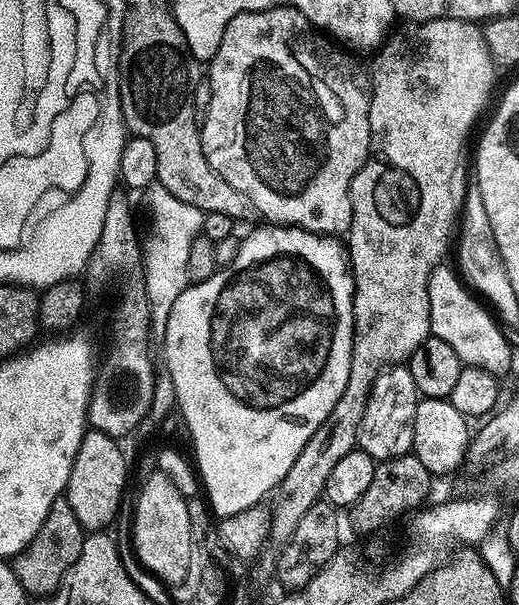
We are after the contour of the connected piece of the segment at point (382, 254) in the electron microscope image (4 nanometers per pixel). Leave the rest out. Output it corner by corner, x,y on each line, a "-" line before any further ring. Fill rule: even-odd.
444,18
443,20
423,20
421,22
410,22
399,30
391,31
390,35
386,37
384,43
373,53
374,61
368,67
368,79
370,81
370,157
364,162
364,166
356,174
356,178
352,178
352,186
350,187
350,201
352,202
352,222
350,223
350,231
348,233
348,271
354,275
354,353
350,359
350,369
348,370
348,386
344,390
344,394
340,394
340,398
336,402
336,406
332,406
332,414
328,414
328,418
324,418
324,422
320,422
320,430
316,430
316,434
312,434
312,438
308,438
308,442
304,446
304,450
300,450
300,454
296,457
296,462
292,462
292,470
288,470
288,474
284,474
284,478
278,483
276,491
273,493
272,501
274,506
270,511
270,534
269,539
279,540
285,542
290,539
290,535
296,530
296,526
300,523
300,518
304,518
309,508
317,500
323,499
326,491
326,483
328,482
328,474
332,474
332,470
336,467
336,462
340,462
340,458
344,458
344,454
351,452
356,447
358,442
358,423
364,412
370,387
374,385
374,379
382,371
384,366
398,366
403,362
409,361
410,355
416,350
416,346
420,346
420,342
424,342
432,334
430,331
430,307
428,306
428,278
432,274
432,270
439,267
443,263
442,260
446,256
446,251
451,251
452,237
456,232
456,225
460,220
460,213
462,204
466,201
466,186
468,177
466,177
466,168
462,164
458,164
462,160
462,147
466,144
466,135
470,132
470,127
478,120
478,115
486,108
486,103
490,100
490,91
494,88
494,71
496,65
493,58
490,56
490,51
486,45
485,31
473,20
453,20
452,18

